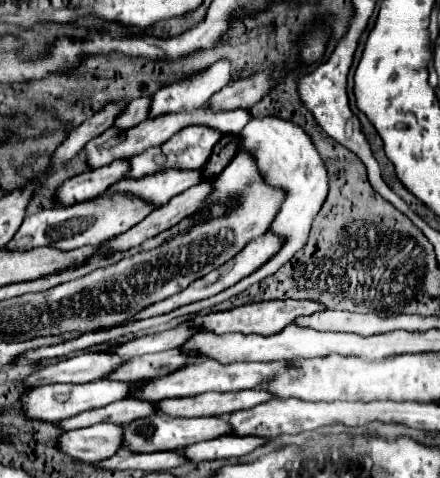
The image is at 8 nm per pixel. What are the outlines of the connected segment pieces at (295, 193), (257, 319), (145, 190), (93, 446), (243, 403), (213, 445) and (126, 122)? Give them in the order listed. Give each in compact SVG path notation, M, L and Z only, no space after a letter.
M268 114L268 116L262 116L262 118L252 118L244 130L240 132L242 134L242 144L240 144L240 152L242 150L250 150L256 154L258 158L258 164L262 168L262 174L264 178L274 184L274 186L284 186L286 190L286 202L282 204L282 210L278 212L278 218L274 220L274 224L270 226L272 230L282 230L282 234L290 234L290 242L286 242L286 246L282 246L282 250L272 258L272 262L266 262L266 266L262 266L260 270L256 270L254 274L250 274L250 278L244 278L242 282L226 288L224 292L212 296L212 298L206 298L206 300L200 300L200 302L194 302L194 304L186 304L186 306L180 306L168 314L162 314L162 316L156 316L156 318L148 318L148 320L142 320L142 322L132 322L130 326L114 326L114 330L100 330L98 334L90 332L90 334L84 334L82 338L76 338L76 342L62 342L58 346L48 346L46 350L36 350L36 352L30 352L30 354L24 354L24 360L44 360L44 358L62 358L62 356L74 356L78 352L84 352L86 348L90 346L96 346L96 344L104 344L104 342L112 342L112 340L118 340L126 334L134 334L134 332L140 332L140 330L146 330L146 328L152 328L152 326L160 326L160 324L166 324L170 322L172 318L176 316L184 316L184 314L196 314L204 308L210 308L214 304L220 304L240 292L244 292L246 288L250 288L252 284L258 284L260 280L276 274L284 264L288 264L296 252L300 252L306 242L308 242L308 232L312 228L312 220L316 218L316 214L320 212L326 196L328 196L328 182L330 182L330 176L328 176L328 170L324 166L324 160L320 158L310 134L306 134L306 130L290 120L284 120L284 118L278 118L274 114Z
M272 300L272 302L256 302L256 304L238 306L226 312L210 312L208 316L196 316L194 320L186 322L186 326L206 326L206 330L214 334L242 332L242 334L270 336L270 334L278 334L282 328L292 324L298 316L306 316L312 312L322 312L322 310L326 310L326 306L314 300Z
M166 168L166 170L160 170L156 174L148 174L142 178L124 178L124 182L118 182L118 186L112 186L108 190L108 194L114 190L130 190L130 194L142 194L142 198L150 198L150 202L158 202L162 206L170 198L174 198L174 194L180 194L182 190L202 182L202 178L204 178L202 168L198 168L198 170L174 170L174 168L170 170L170 168Z
M94 424L80 430L70 430L58 440L62 454L84 462L102 462L112 458L122 448L124 426Z
M250 388L238 392L206 392L192 398L170 398L166 402L158 402L158 410L168 416L224 416L236 410L246 410L276 398L272 392L264 388Z
M222 434L210 442L200 442L194 446L186 446L178 450L186 454L192 462L200 460L224 460L224 458L240 458L256 448L264 446L268 440L260 436L238 436L238 434Z
M142 96L142 98L132 100L126 106L126 114L122 114L122 118L114 122L114 126L136 126L138 122L146 120L150 112L150 104L152 104L152 96Z

